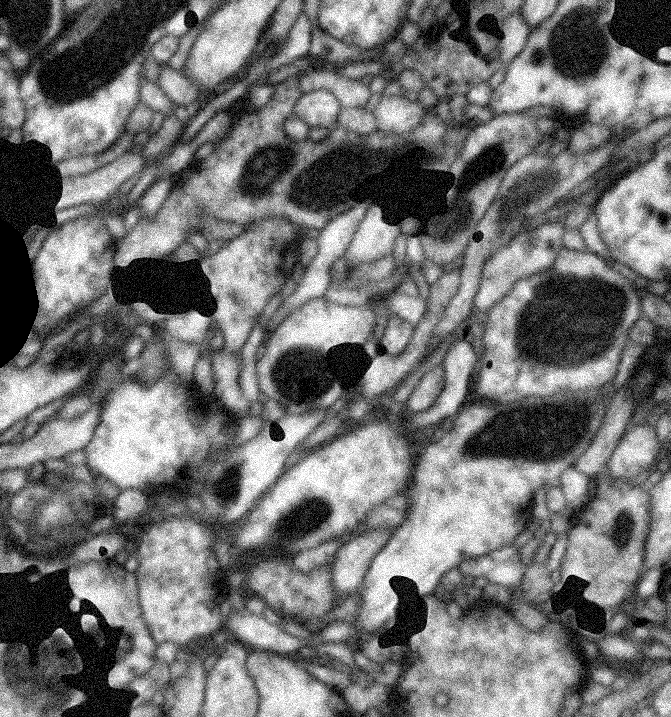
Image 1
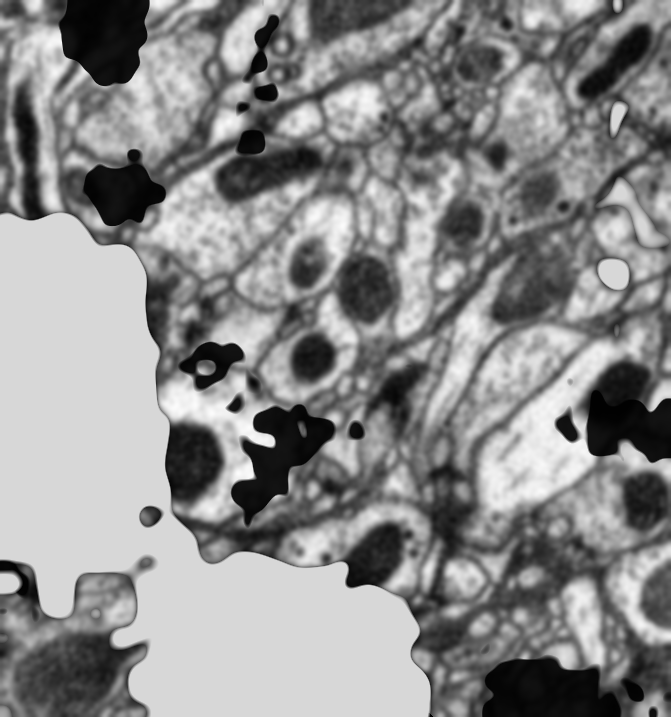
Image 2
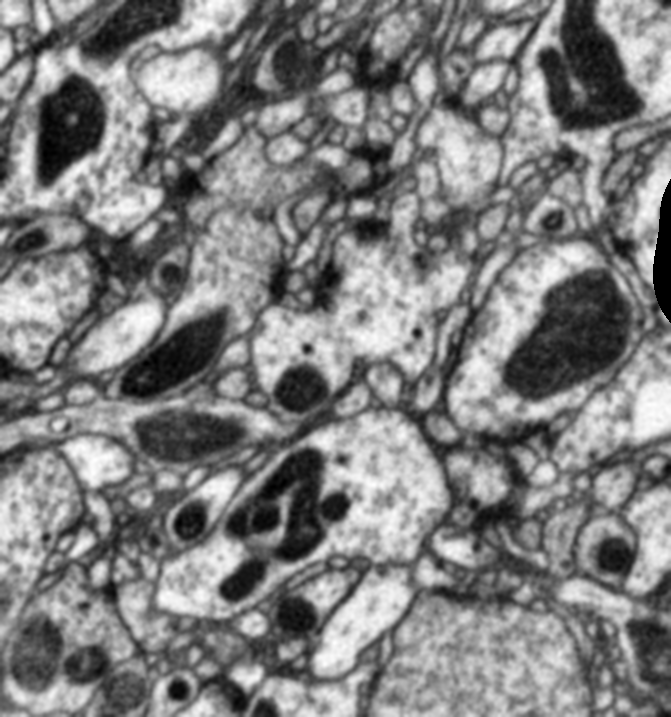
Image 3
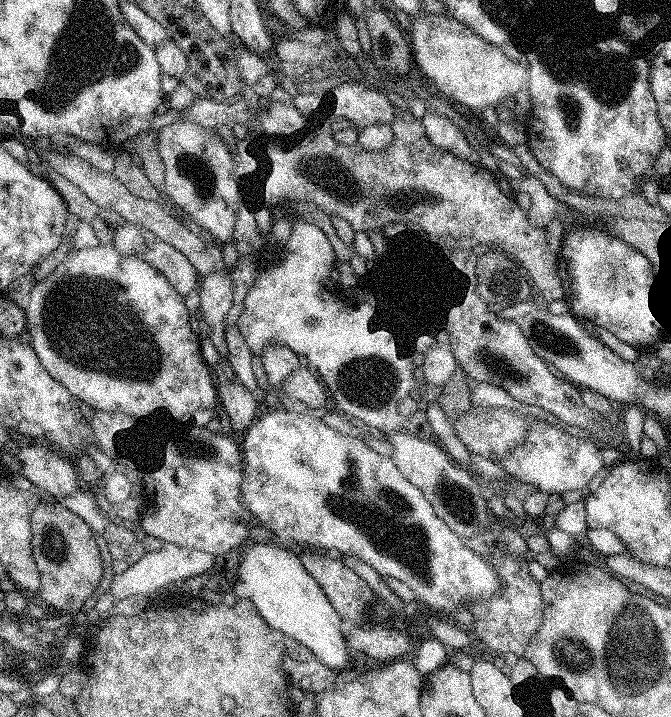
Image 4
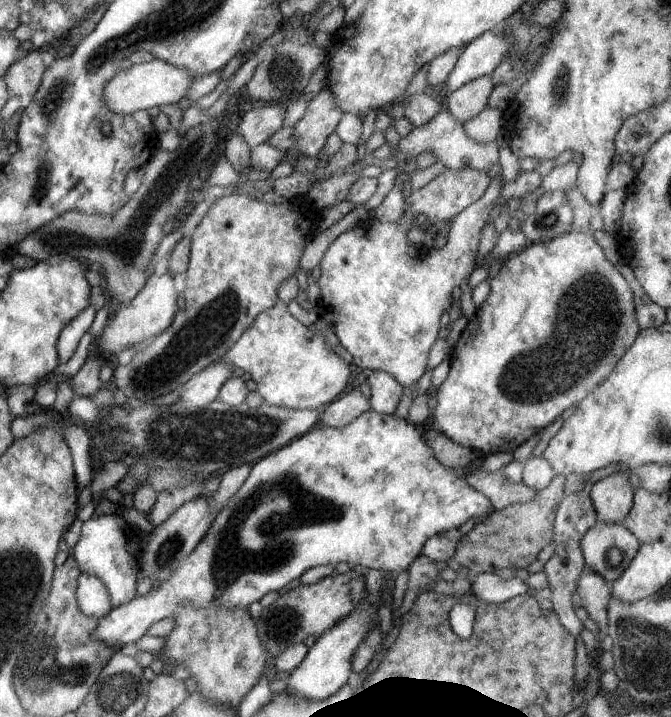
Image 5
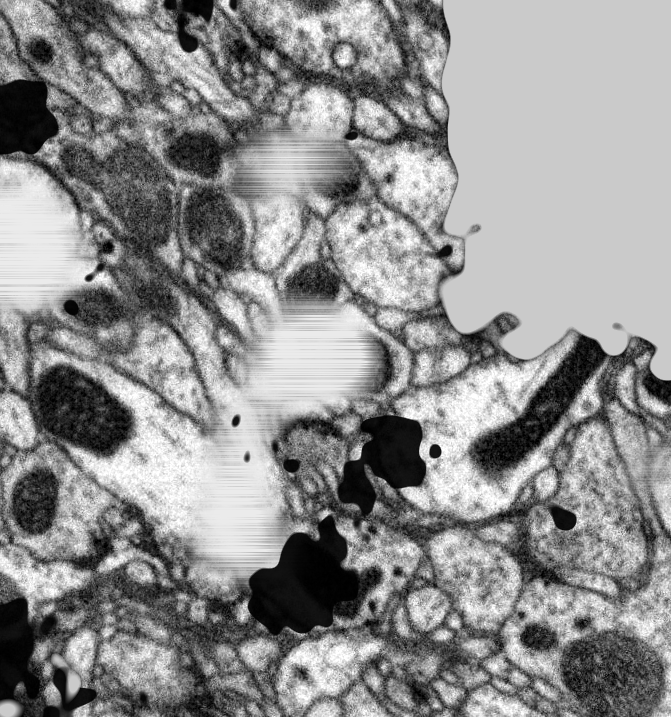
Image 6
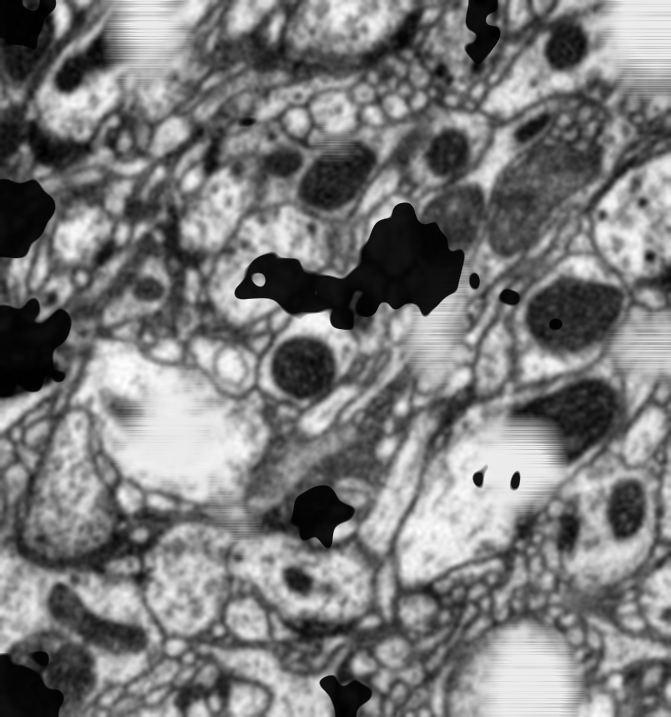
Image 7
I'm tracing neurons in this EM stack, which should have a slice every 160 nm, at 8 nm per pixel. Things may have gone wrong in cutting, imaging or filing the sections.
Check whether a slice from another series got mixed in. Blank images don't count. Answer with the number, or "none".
none

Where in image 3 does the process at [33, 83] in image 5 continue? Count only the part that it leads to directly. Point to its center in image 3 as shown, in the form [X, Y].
[16, 79]

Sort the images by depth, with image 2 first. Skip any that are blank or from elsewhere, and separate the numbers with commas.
2, 6, 7, 1, 4, 3, 5

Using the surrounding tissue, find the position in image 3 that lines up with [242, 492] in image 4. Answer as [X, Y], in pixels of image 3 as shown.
[428, 492]

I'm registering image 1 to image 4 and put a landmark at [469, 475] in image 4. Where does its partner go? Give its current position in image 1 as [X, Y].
[201, 475]

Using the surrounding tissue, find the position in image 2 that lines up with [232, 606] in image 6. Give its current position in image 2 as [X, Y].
[438, 606]

